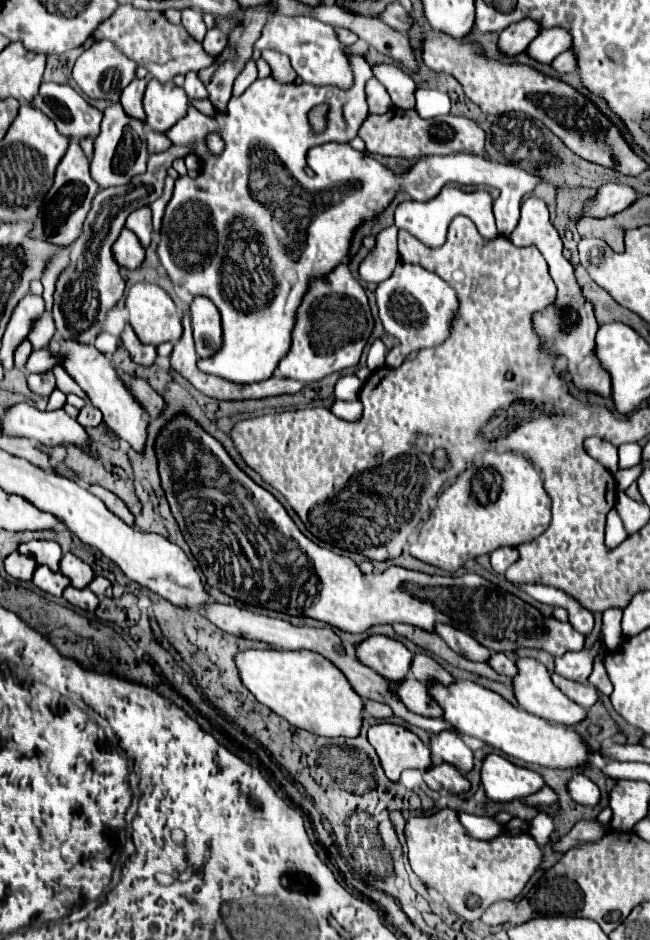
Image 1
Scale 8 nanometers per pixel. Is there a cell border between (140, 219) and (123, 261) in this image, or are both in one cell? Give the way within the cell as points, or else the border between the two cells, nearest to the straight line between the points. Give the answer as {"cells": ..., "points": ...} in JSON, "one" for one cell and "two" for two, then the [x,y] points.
{"cells":"two","points":[[124,227],[134,232],[135,236],[139,239],[139,244],[146,249]]}

